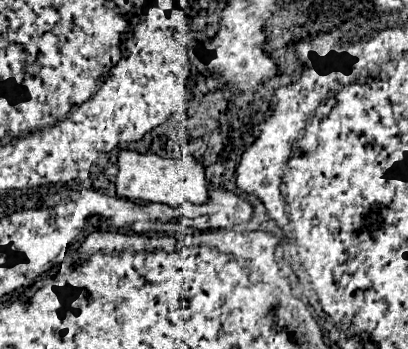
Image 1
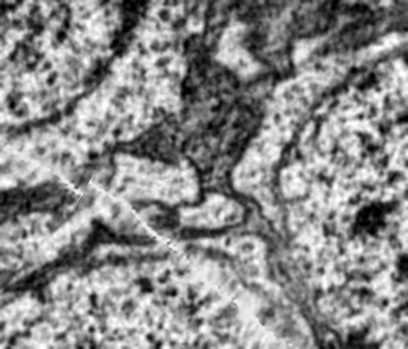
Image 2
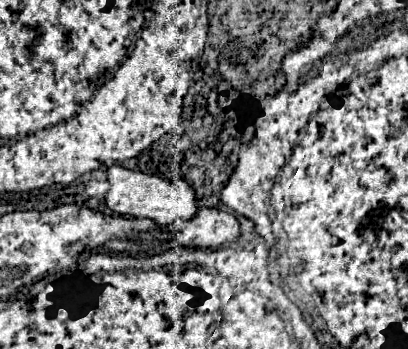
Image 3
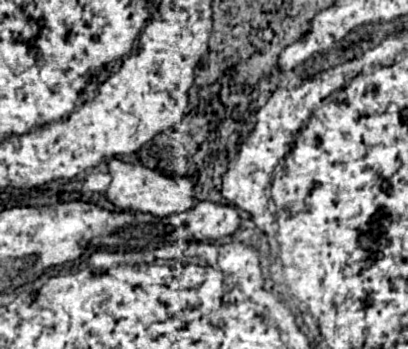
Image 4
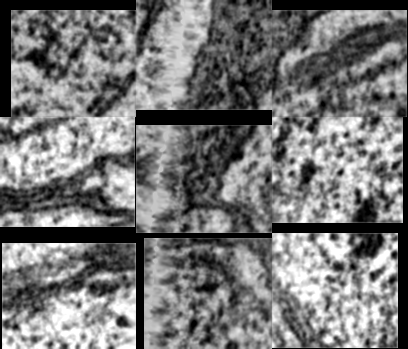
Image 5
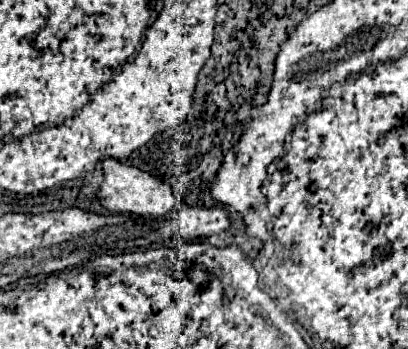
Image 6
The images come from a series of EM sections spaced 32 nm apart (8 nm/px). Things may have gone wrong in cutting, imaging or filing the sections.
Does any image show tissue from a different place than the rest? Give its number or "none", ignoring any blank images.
none

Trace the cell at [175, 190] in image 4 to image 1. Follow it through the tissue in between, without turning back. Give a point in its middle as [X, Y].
[154, 180]

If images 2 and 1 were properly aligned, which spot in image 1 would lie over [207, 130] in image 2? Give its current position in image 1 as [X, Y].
[210, 130]

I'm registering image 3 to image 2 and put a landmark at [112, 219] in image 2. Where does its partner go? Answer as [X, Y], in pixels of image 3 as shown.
[101, 230]

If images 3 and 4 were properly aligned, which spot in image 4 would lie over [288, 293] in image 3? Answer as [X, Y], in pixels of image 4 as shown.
[285, 300]

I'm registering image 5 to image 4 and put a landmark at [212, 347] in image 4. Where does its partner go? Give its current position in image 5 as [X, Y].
[221, 346]

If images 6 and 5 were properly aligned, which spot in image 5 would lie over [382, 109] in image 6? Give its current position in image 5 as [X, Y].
[381, 113]

